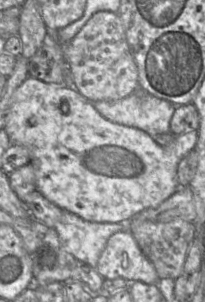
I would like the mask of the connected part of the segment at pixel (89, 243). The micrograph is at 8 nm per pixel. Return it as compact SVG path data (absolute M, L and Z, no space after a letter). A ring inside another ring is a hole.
M62 210L54 229L64 249L93 268L96 268L109 237L115 232L129 230L128 222L92 222L65 210Z

